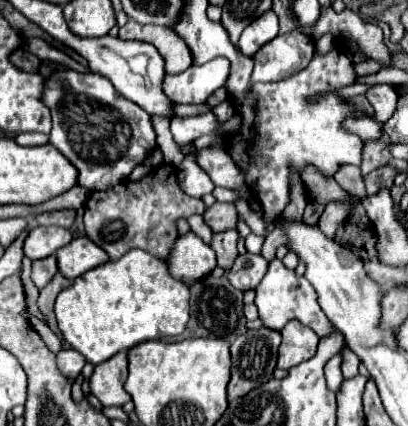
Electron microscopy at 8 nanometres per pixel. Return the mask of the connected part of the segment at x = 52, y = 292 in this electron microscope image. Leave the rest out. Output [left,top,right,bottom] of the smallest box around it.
[38,273,72,315]

